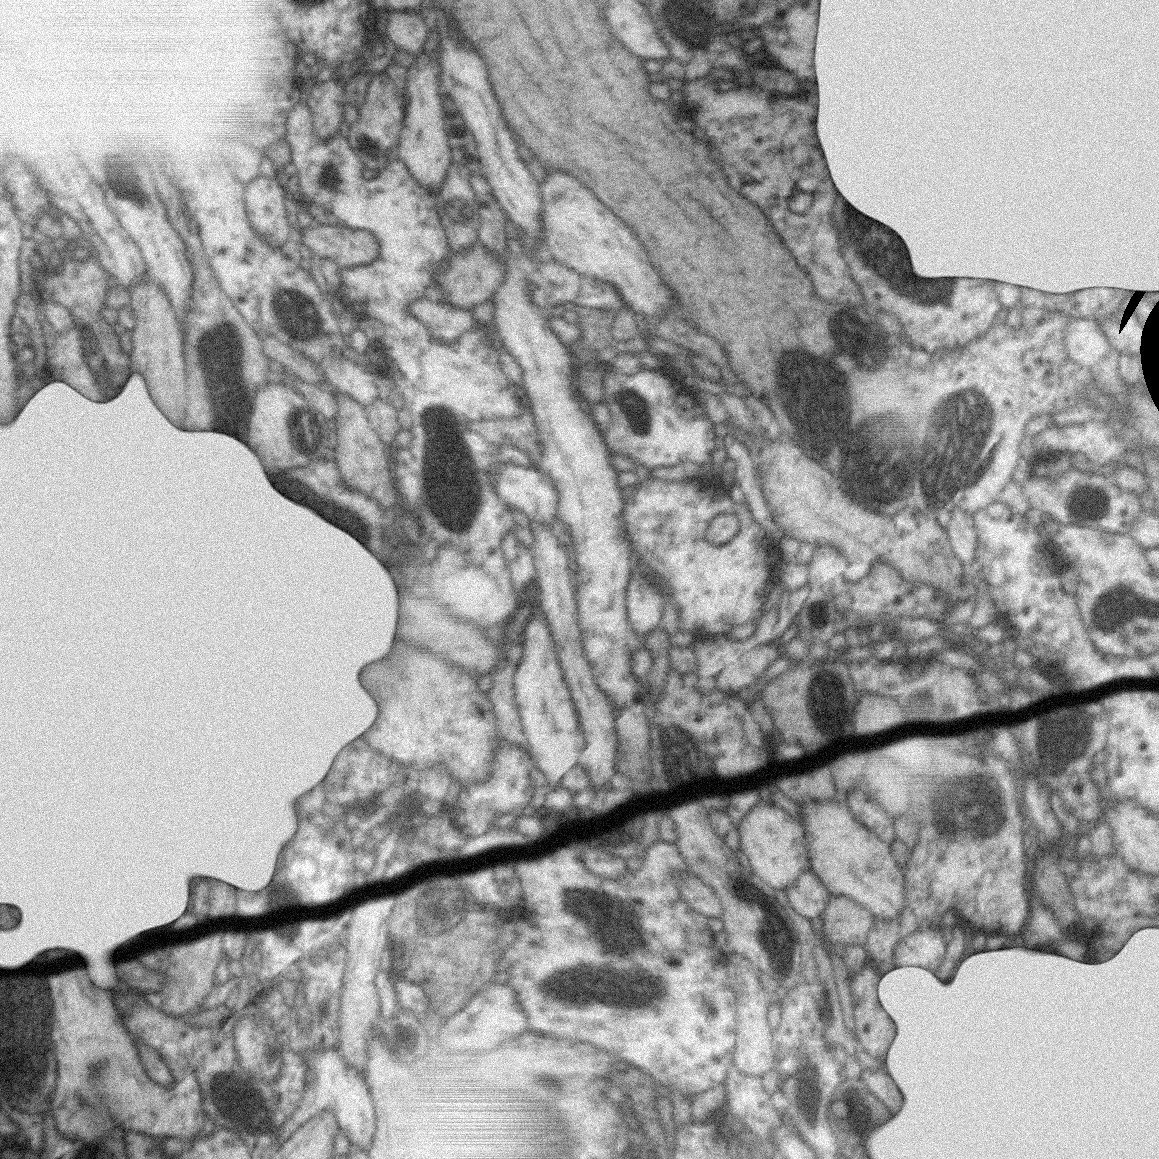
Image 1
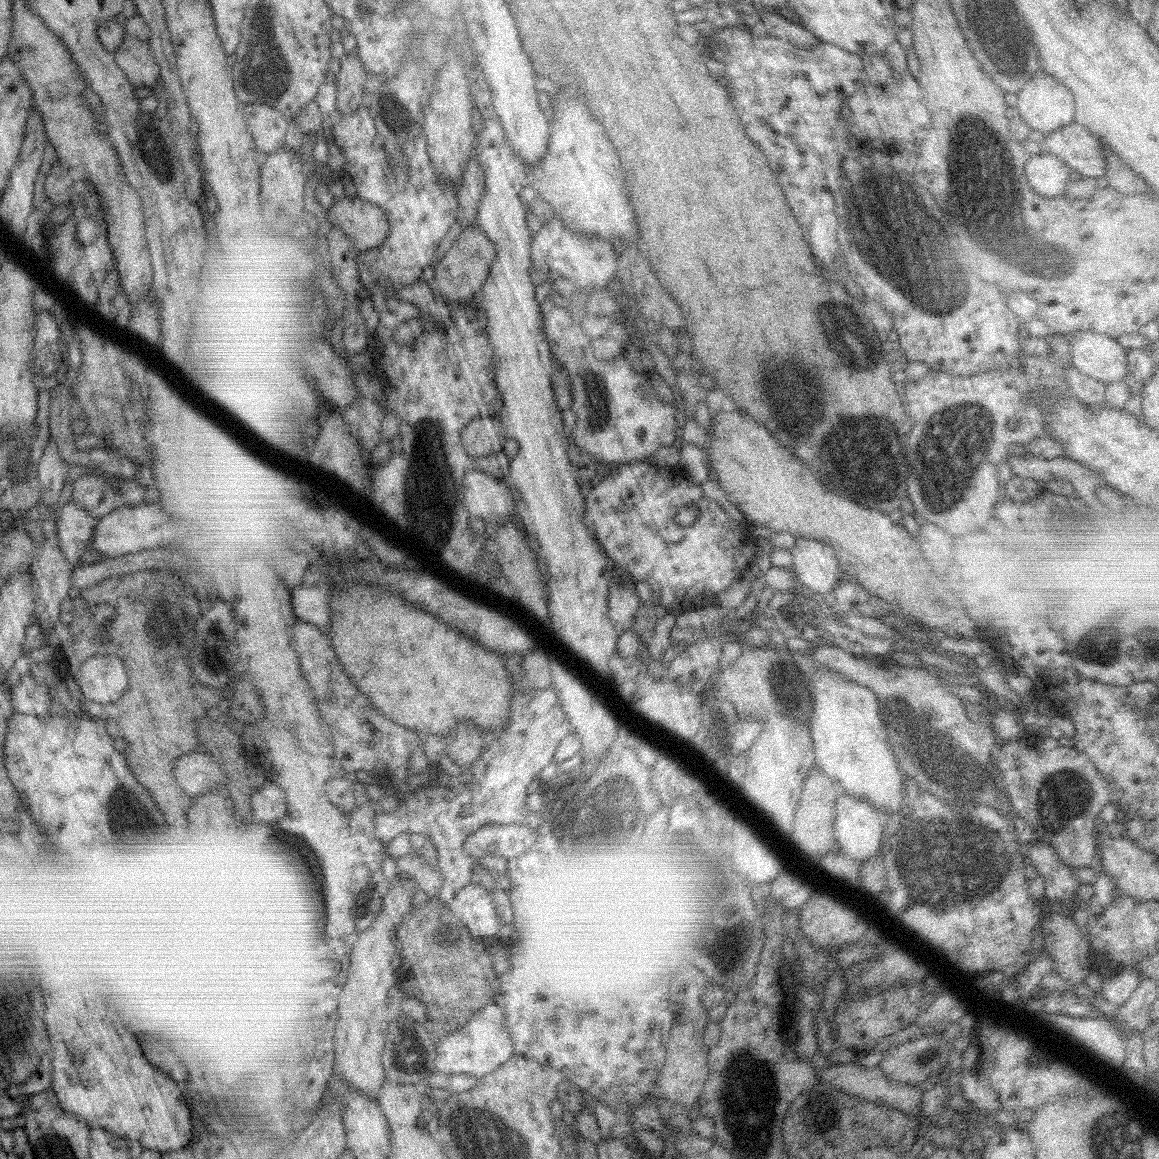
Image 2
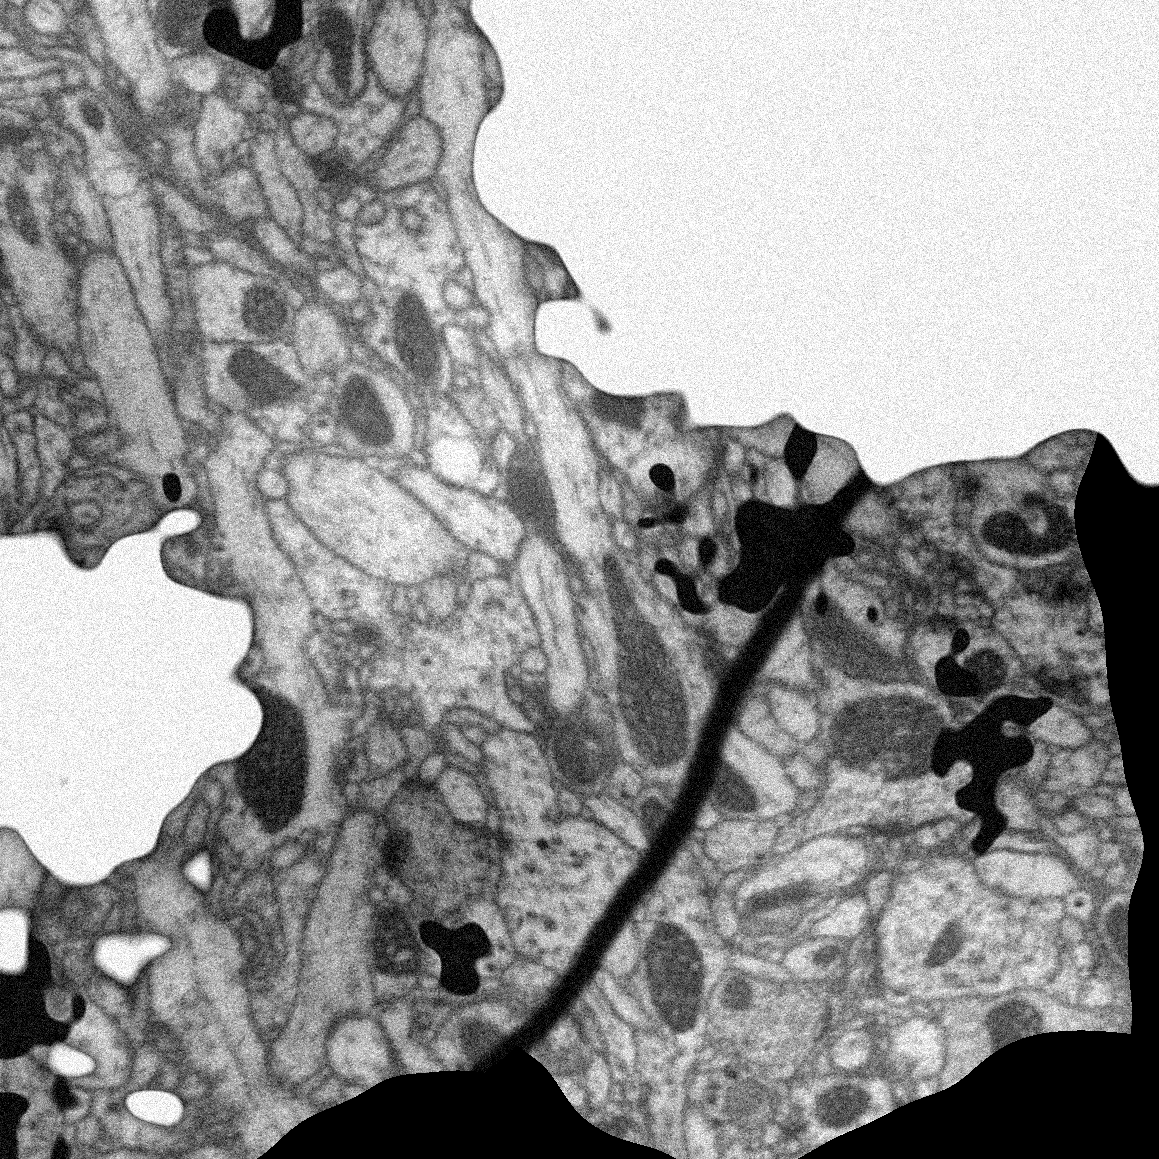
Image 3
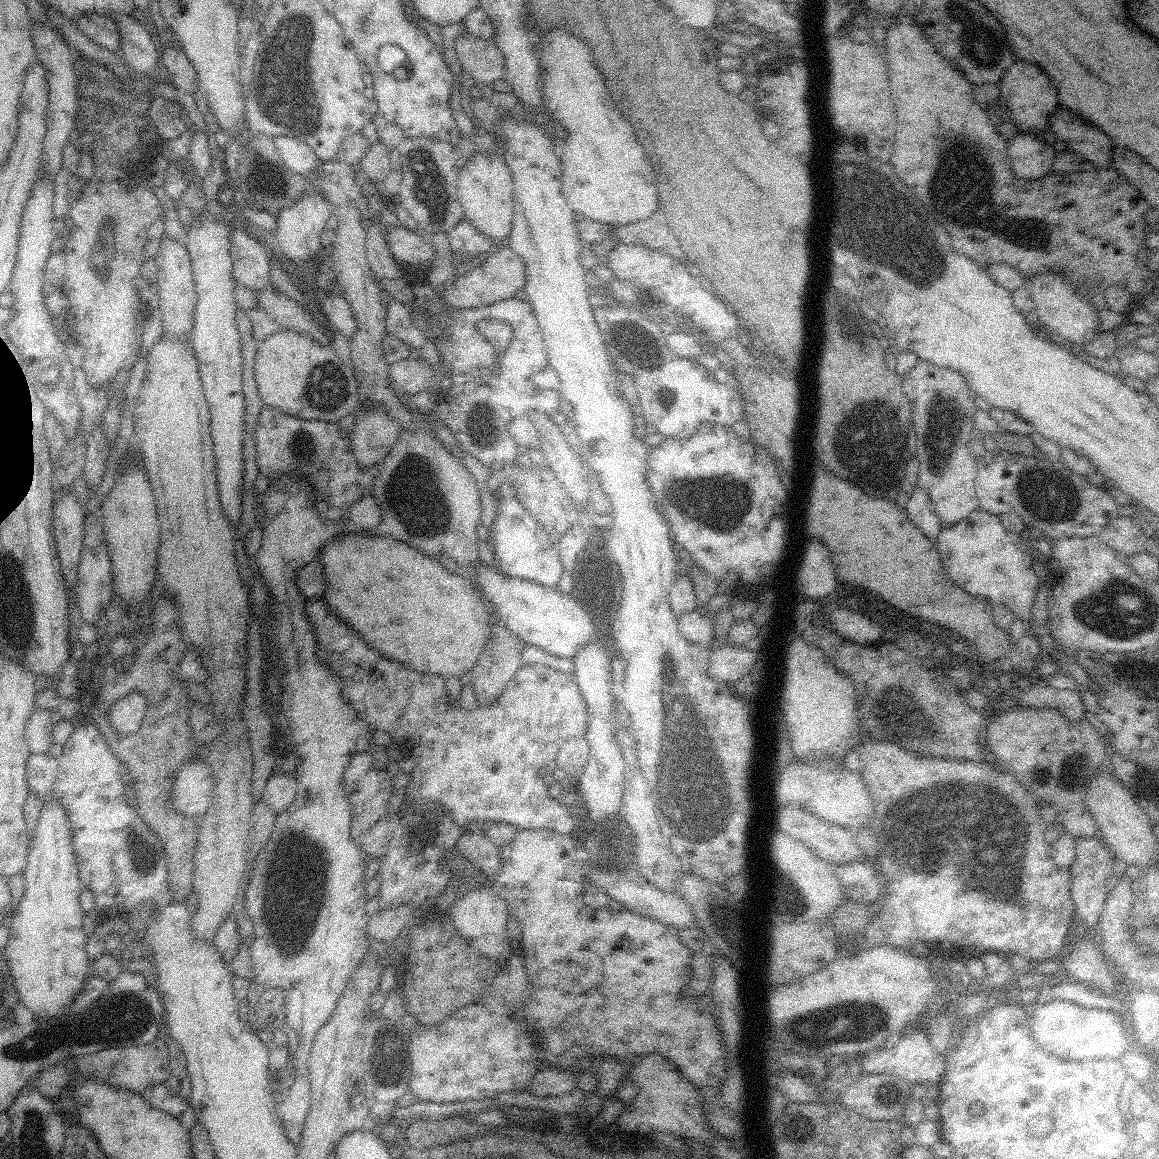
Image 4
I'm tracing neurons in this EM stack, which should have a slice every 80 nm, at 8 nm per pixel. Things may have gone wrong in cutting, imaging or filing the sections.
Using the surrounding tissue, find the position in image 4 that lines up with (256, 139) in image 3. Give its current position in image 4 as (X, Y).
(344, 233)

